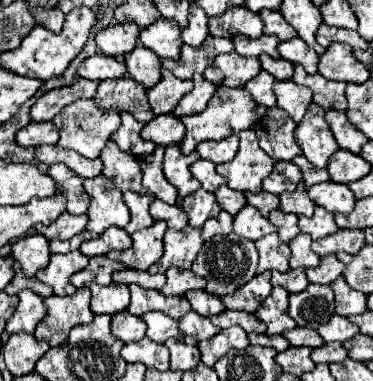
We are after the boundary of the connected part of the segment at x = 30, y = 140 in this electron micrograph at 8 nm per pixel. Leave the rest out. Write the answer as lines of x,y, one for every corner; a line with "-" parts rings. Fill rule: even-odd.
32,122
22,128
16,136
20,146
42,146
42,144
56,144
58,142
58,128
52,122

